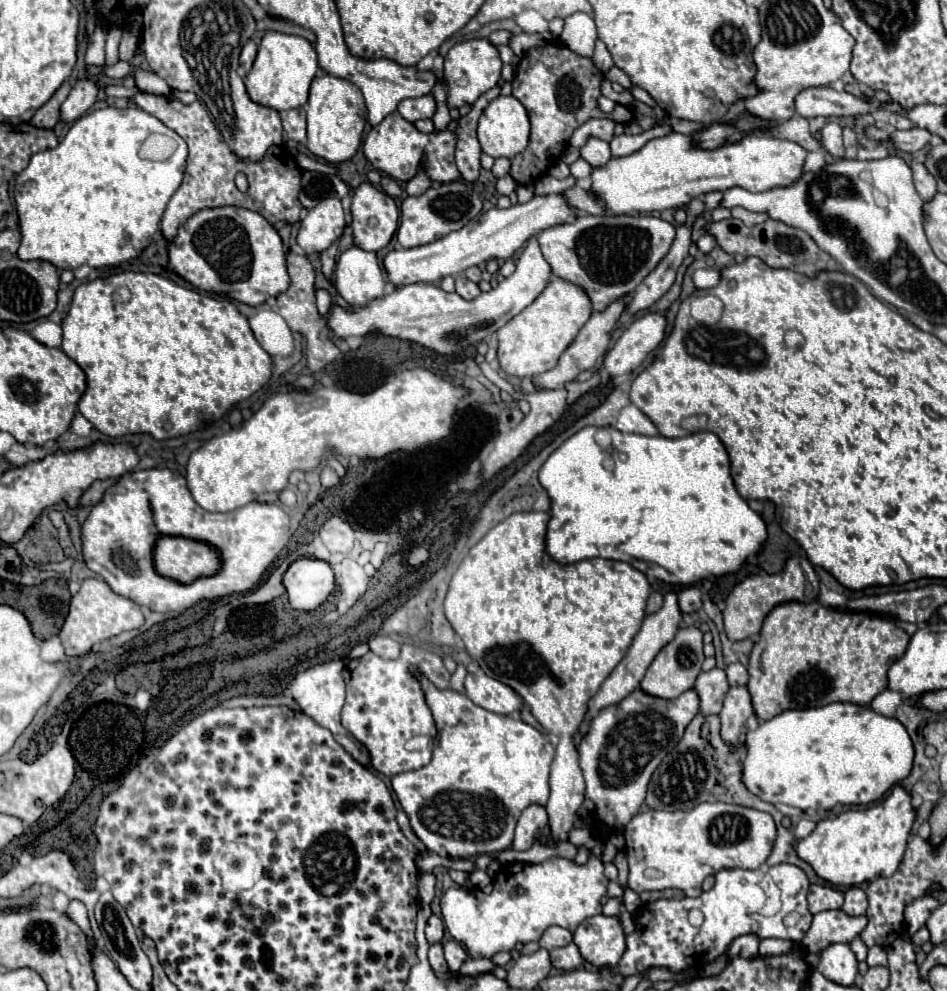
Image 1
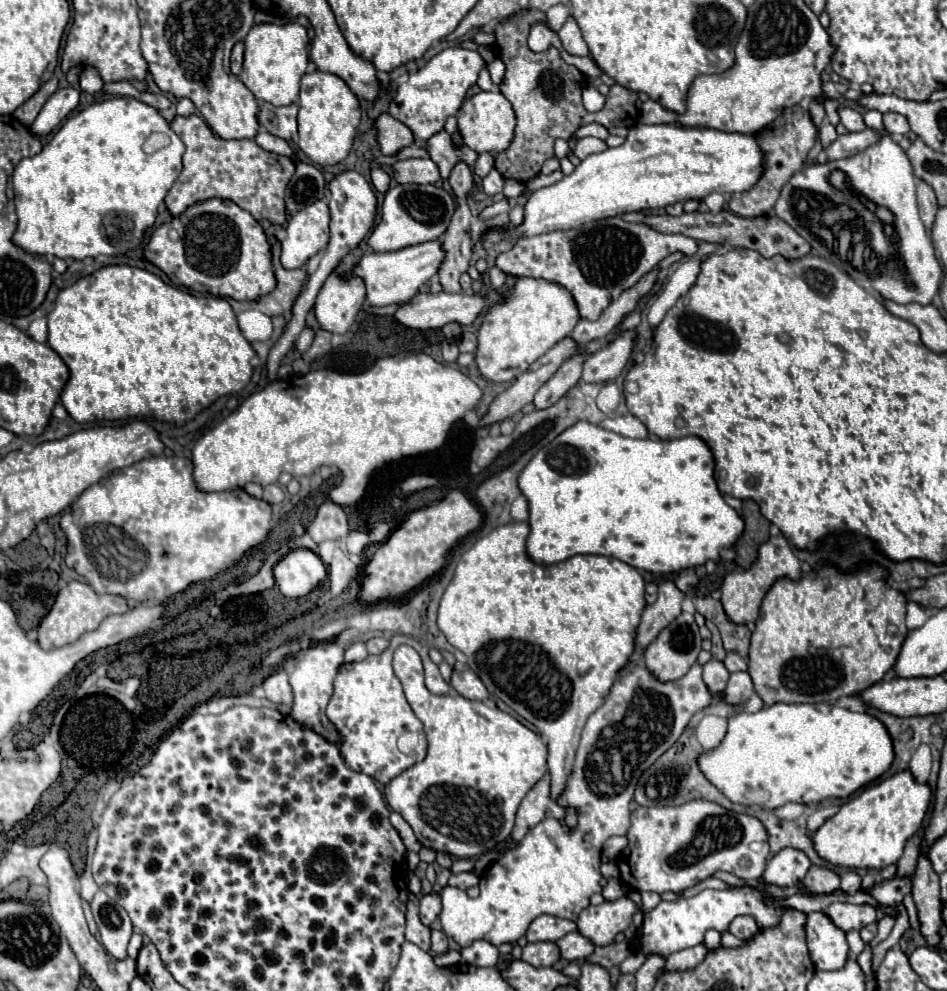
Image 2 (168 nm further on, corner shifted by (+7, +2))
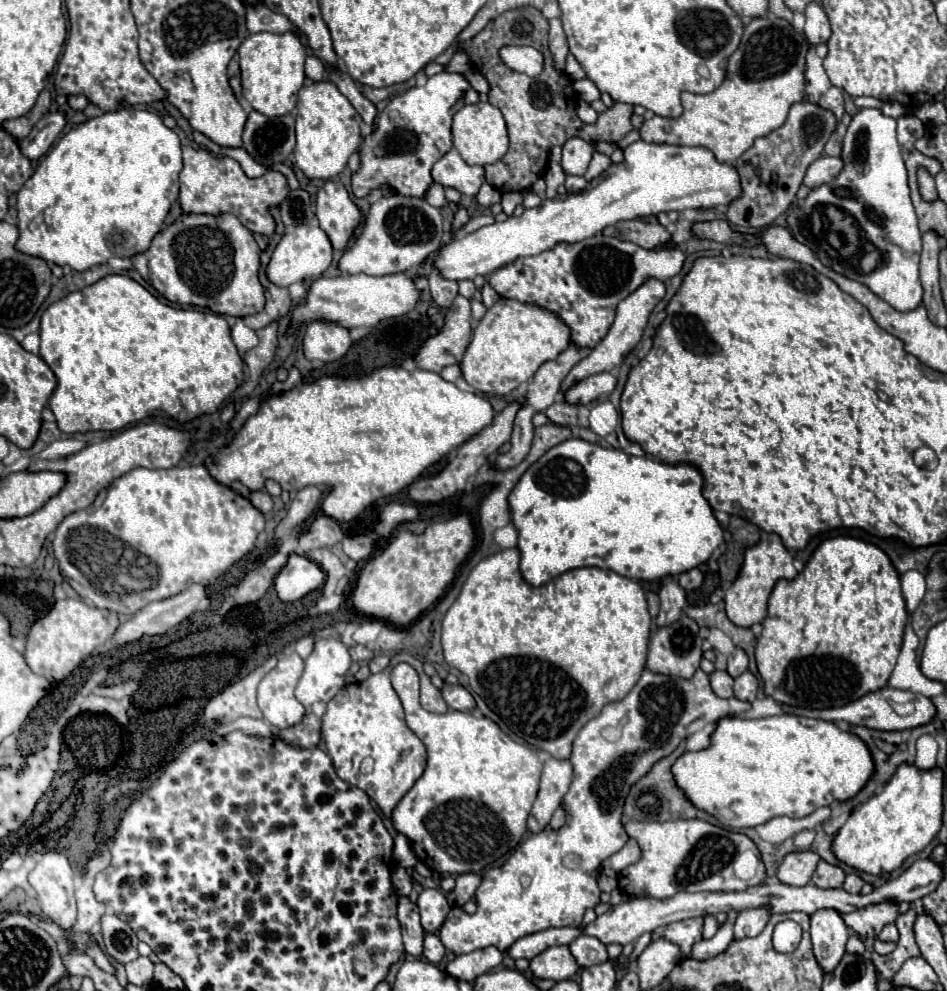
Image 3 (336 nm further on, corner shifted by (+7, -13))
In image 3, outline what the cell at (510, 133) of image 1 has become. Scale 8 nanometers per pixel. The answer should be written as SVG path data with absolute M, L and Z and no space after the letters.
M476 103L476 105L464 105L456 115L452 123L452 139L454 147L458 149L460 157L468 165L490 165L500 161L508 151L508 129L506 121L498 107L490 103Z

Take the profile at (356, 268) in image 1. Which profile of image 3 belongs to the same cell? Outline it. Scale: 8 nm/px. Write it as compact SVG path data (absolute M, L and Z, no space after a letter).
M312 321L304 333L304 355L306 359L318 361L336 361L346 355L352 345L350 329L334 321Z

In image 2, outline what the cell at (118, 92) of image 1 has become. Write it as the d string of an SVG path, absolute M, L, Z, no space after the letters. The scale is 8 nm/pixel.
M86 68L86 70L82 70L82 74L80 74L80 88L82 88L84 92L96 94L96 92L100 92L102 86L104 86L104 82L102 82L102 78L100 78L100 74L98 74L96 68Z

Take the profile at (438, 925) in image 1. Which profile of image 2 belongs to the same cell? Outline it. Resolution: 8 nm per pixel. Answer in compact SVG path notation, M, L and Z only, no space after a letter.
M430 892L430 894L424 894L424 896L420 898L420 918L422 918L422 922L424 922L426 926L430 926L430 924L438 918L440 910L442 910L440 894Z

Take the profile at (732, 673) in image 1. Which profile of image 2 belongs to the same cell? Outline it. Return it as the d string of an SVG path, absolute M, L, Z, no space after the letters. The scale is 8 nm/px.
M728 652L728 656L726 656L724 664L726 664L728 672L738 672L738 670L746 670L746 660L744 660L744 658L740 656L740 654L736 654L736 652Z

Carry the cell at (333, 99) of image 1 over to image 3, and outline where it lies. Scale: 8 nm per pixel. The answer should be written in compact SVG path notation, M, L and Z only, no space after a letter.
M318 81L308 87L302 87L298 93L297 111L295 119L296 145L294 159L296 165L310 177L310 179L334 179L338 173L344 171L348 157L360 147L360 115L350 105L350 101L338 91L334 83Z

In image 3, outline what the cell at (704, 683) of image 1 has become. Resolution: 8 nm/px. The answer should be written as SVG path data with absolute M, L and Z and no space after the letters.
M714 671L710 675L710 685L712 685L712 691L722 697L722 699L728 699L732 697L732 683L734 679L726 673L726 671Z

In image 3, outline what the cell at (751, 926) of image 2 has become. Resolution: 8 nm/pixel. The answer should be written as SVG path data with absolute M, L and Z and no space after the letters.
M764 907L740 911L736 917L736 923L734 923L734 939L758 937L760 931L766 927L768 919L770 919L770 913Z

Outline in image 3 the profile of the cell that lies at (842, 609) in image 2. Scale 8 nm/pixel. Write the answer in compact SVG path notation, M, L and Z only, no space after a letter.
M834 537L834 539L822 541L820 547L814 551L814 555L810 557L810 561L806 563L806 569L802 573L798 573L798 577L792 581L780 579L776 583L774 591L770 593L768 617L762 621L762 635L758 637L758 643L756 643L756 665L758 665L758 673L764 681L764 693L782 705L802 707L802 709L826 709L826 707L848 705L848 703L864 697L866 693L882 689L884 685L888 685L890 673L896 665L896 659L898 659L898 653L902 647L902 635L904 635L906 621L908 621L908 611L906 611L906 603L902 597L902 589L900 589L900 575L896 573L896 569L892 567L892 563L884 551L880 551L878 547L874 547L866 541L854 539L854 537Z

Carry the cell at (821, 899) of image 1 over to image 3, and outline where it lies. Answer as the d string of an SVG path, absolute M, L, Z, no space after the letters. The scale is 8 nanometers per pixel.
M820 861L818 869L814 871L812 883L820 889L838 889L838 887L842 887L844 877L846 875L840 867L834 867L834 865L828 865L826 861Z

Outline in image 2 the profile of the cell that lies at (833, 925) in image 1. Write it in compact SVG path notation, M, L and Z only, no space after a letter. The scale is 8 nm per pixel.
M836 902L826 912L832 918L832 922L838 928L842 928L844 932L860 930L866 924L876 922L876 918L878 918L878 908L872 906L872 904L846 904L846 902Z

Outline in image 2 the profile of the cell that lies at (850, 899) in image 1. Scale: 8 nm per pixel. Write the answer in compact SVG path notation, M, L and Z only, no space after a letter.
M850 870L842 876L842 886L840 886L846 894L856 894L860 888L862 888L862 878L858 872Z

